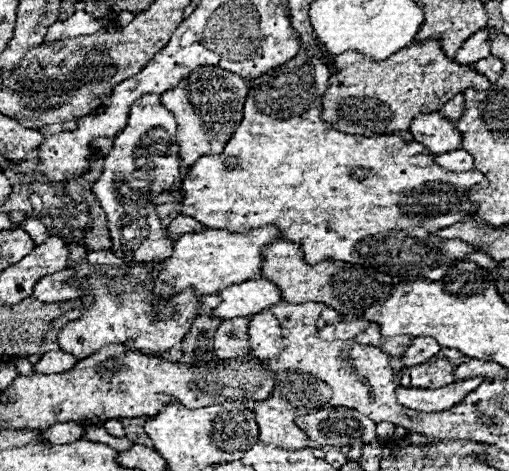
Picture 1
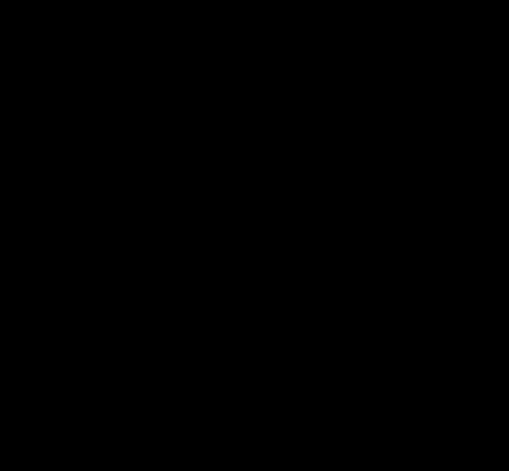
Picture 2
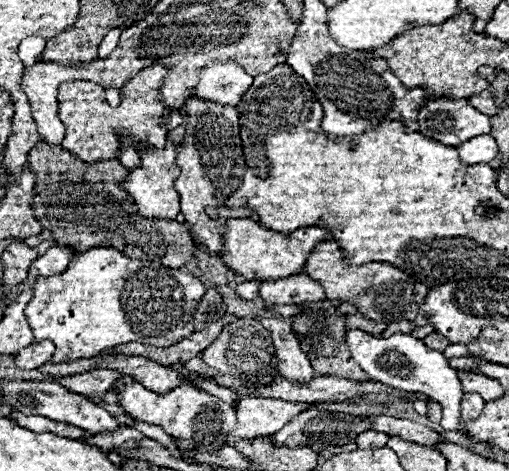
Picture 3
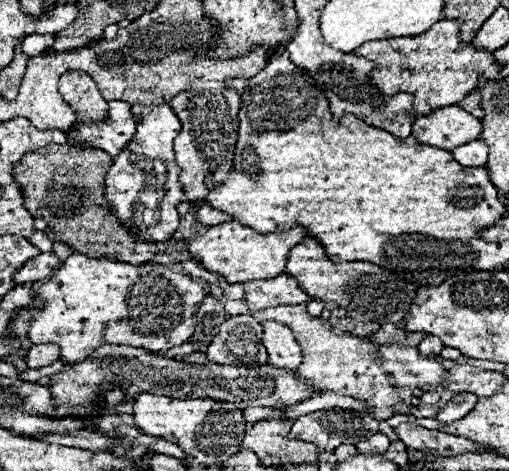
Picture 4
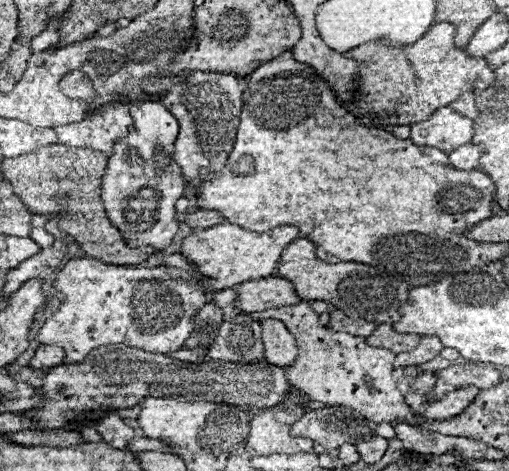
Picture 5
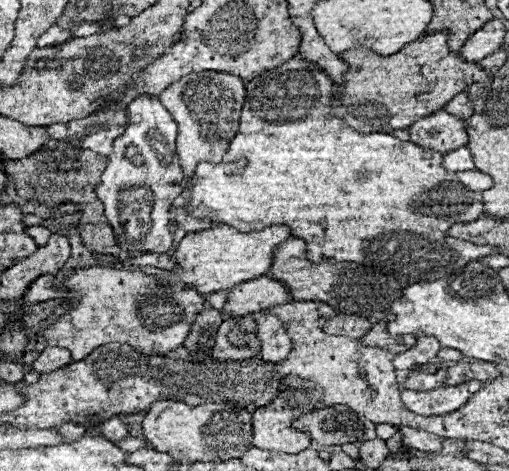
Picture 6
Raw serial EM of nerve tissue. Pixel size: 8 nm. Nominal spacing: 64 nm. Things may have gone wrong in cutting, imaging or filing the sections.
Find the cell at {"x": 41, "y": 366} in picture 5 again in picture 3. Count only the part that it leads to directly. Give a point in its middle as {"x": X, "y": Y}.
{"x": 36, "y": 355}

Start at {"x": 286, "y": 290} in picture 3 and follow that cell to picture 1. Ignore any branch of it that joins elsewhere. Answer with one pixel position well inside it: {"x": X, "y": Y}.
{"x": 244, "y": 300}

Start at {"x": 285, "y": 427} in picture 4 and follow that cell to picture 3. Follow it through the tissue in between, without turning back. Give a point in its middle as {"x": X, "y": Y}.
{"x": 298, "y": 462}

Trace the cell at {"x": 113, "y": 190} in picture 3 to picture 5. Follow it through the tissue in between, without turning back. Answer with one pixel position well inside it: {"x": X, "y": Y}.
{"x": 61, "y": 181}

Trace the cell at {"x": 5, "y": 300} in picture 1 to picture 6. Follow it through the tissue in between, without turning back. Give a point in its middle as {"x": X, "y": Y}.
{"x": 52, "y": 259}

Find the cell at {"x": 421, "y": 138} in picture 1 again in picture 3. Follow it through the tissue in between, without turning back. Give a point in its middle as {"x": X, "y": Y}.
{"x": 451, "y": 123}

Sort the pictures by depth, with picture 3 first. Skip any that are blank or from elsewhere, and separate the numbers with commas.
3, 4, 5, 6, 1

